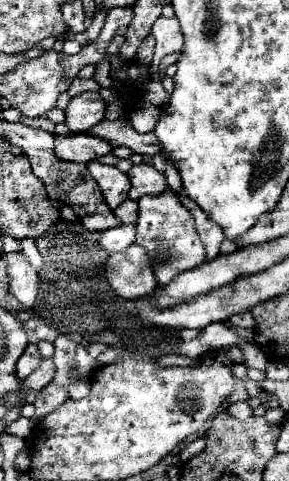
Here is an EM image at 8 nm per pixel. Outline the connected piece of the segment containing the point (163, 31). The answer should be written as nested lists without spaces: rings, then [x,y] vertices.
[[[159,17],[153,23],[151,29],[153,37],[156,41],[154,58],[149,67],[149,73],[159,73],[159,64],[161,59],[169,53],[179,53],[183,49],[183,33],[181,33],[181,25],[175,17],[167,19],[167,17]]]

